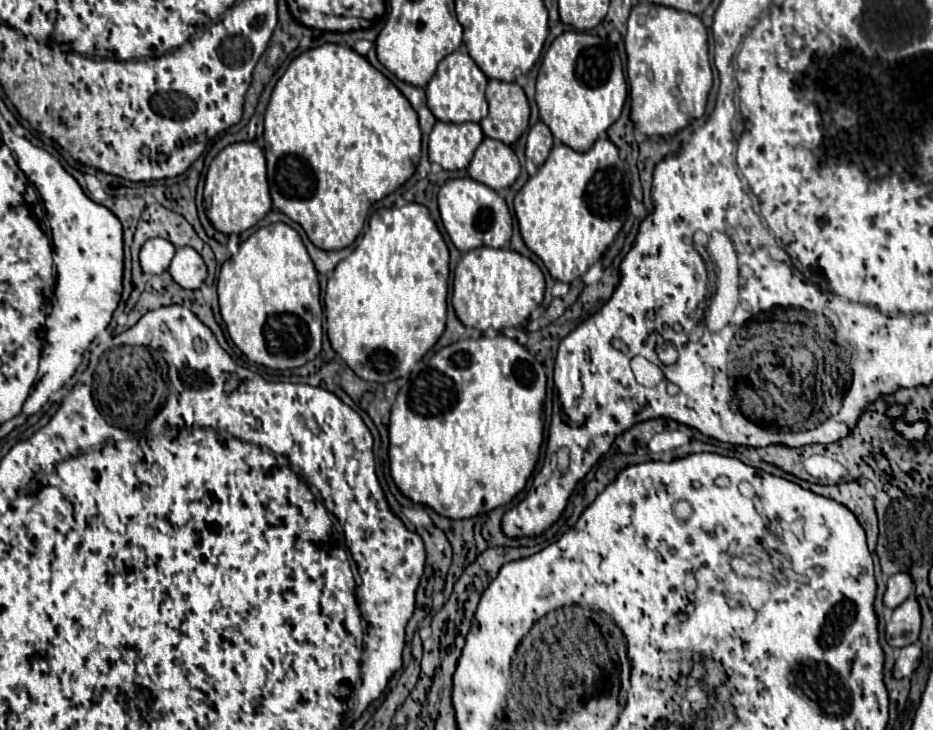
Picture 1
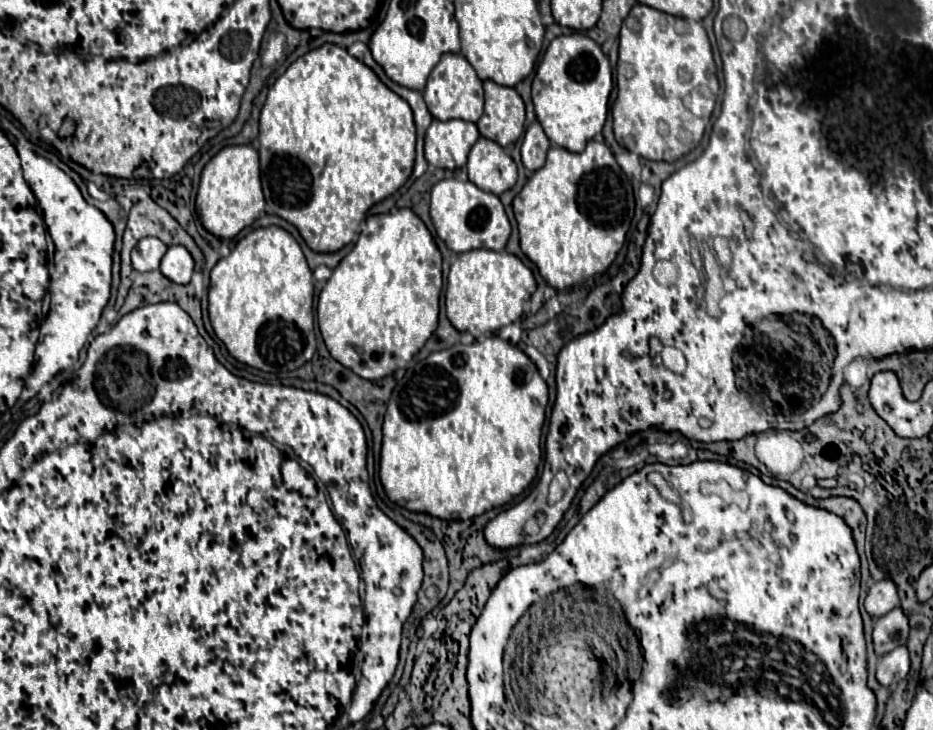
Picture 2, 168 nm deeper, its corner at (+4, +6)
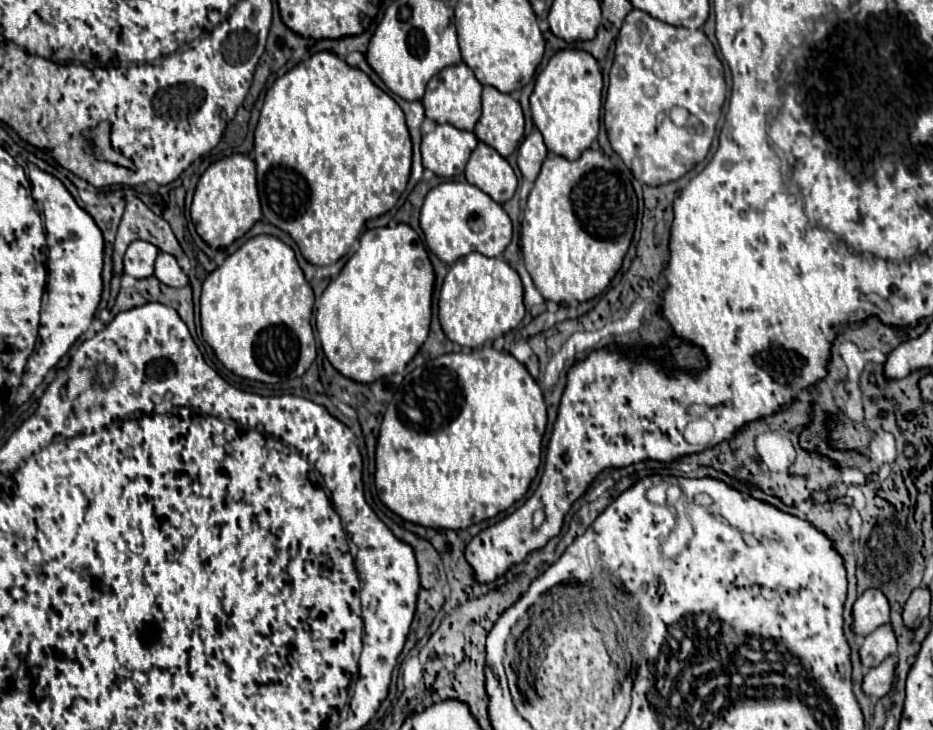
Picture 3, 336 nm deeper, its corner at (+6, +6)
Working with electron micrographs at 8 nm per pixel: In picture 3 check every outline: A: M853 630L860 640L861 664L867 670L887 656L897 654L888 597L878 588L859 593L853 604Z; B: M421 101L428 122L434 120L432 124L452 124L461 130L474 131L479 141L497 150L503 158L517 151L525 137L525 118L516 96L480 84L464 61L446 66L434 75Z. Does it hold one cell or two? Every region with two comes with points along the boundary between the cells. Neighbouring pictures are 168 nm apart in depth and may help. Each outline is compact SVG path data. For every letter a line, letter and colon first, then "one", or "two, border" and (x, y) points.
A: two, border (890, 621), (882, 623), (861, 639)
B: two, border (483, 85), (480, 100), (481, 114), (473, 130)

